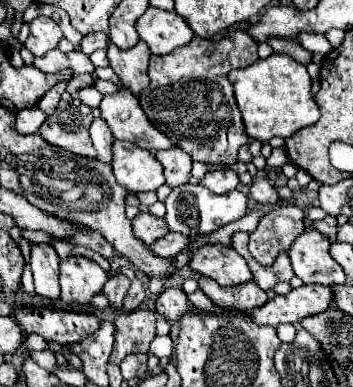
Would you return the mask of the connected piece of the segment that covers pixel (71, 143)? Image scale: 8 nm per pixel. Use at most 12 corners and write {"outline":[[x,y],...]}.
{"outline":[[60,100],[44,120],[46,142],[96,158],[88,134],[92,114]]}

